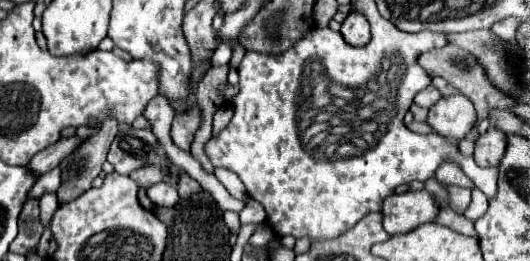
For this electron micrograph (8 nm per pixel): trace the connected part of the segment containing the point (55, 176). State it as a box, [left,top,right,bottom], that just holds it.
[28,166,61,199]

